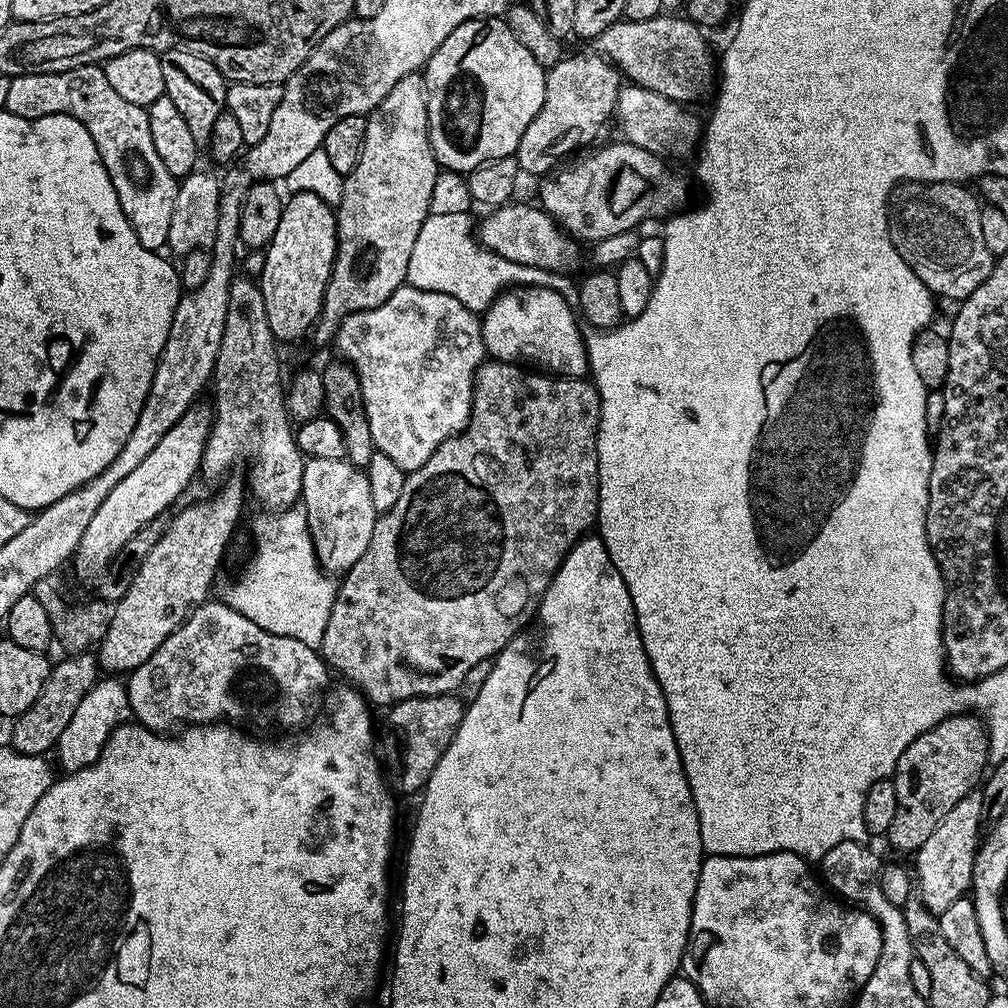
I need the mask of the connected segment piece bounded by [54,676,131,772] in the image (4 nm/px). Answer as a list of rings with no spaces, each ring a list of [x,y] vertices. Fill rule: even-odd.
[[[106,676],[99,679],[94,687],[82,698],[74,715],[70,718],[69,725],[62,730],[59,742],[54,749],[55,755],[62,764],[63,771],[76,771],[92,765],[100,757],[108,741],[109,734],[117,724],[127,721],[131,715],[127,687],[115,677]]]

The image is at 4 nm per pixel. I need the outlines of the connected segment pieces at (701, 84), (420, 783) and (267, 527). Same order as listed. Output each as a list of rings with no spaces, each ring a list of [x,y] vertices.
[[[661,14],[646,22],[623,19],[610,26],[610,30],[602,30],[594,41],[594,48],[609,64],[619,68],[625,81],[687,105],[688,100],[696,100],[708,91],[711,93],[718,76],[714,71],[714,60],[712,64],[708,40],[704,37],[707,36],[705,29],[683,15],[668,15]]]
[[[456,694],[411,696],[387,709],[388,729],[384,732],[384,752],[388,756],[393,755],[393,762],[400,767],[390,772],[394,784],[396,779],[397,789],[400,787],[404,792],[416,793],[423,789],[430,774],[434,774],[434,766],[438,766],[442,754],[446,754],[465,711],[465,701]]]
[[[301,507],[271,516],[274,517],[270,520],[262,516],[255,522],[254,554],[242,576],[225,590],[223,603],[250,618],[262,630],[297,638],[298,642],[317,649],[334,606],[337,581],[317,562],[308,520]]]

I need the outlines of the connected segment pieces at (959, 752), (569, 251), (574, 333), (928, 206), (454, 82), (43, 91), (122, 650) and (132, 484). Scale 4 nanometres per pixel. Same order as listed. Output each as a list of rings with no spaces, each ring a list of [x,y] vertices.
[[[975,714],[951,716],[914,738],[914,742],[902,750],[902,758],[898,758],[894,773],[898,811],[894,822],[890,822],[886,840],[900,852],[915,854],[922,842],[934,834],[938,822],[950,814],[951,808],[962,802],[966,794],[977,791],[989,764],[988,730],[983,719]]]
[[[509,202],[501,208],[491,209],[484,221],[478,224],[478,240],[481,245],[494,254],[510,259],[512,262],[525,263],[526,266],[545,268],[559,272],[568,270],[576,260],[577,241],[573,240],[543,208],[532,204]]]
[[[510,287],[500,292],[483,313],[481,328],[485,351],[493,360],[531,366],[565,378],[580,378],[588,372],[588,348],[584,345],[585,333],[580,332],[581,321],[573,305],[552,289]]]
[[[905,182],[897,184],[888,198],[888,229],[890,238],[902,254],[902,258],[922,278],[922,282],[937,297],[945,296],[948,300],[962,302],[990,274],[994,257],[991,250],[986,246],[982,238],[982,218],[980,210],[981,201],[975,195],[971,196],[967,192],[963,183],[958,184],[918,184],[915,182]]]
[[[504,18],[467,20],[458,26],[434,50],[422,69],[424,89],[428,95],[428,133],[430,146],[441,169],[467,174],[491,160],[516,155],[518,142],[526,134],[526,126],[534,122],[534,114],[542,110],[546,70],[534,62],[534,54],[514,38]]]
[[[100,64],[78,66],[74,70],[65,72],[11,77],[10,91],[6,94],[6,102],[2,108],[7,115],[26,118],[30,122],[47,116],[74,118],[76,123],[83,126],[85,132],[90,134],[92,147],[98,150],[100,162],[106,166],[108,171],[108,182],[116,192],[116,202],[122,206],[124,219],[130,222],[132,235],[138,238],[141,249],[160,250],[167,245],[170,234],[170,217],[174,214],[177,177],[172,176],[170,170],[166,170],[162,158],[158,158],[158,154],[154,151],[154,141],[150,139],[150,118],[147,108],[138,106],[134,102],[126,102],[126,98],[121,98],[111,88]]]
[[[232,479],[223,481],[224,489],[217,494],[216,500],[188,504],[168,520],[168,529],[158,538],[154,550],[146,554],[146,562],[142,562],[138,574],[134,574],[130,590],[126,590],[121,600],[115,601],[114,620],[98,644],[98,664],[103,671],[105,668],[105,673],[130,674],[142,666],[177,626],[188,619],[189,612],[209,599],[216,567],[223,562],[224,551],[236,532],[244,496],[246,500],[245,481]]]
[[[200,407],[188,408],[186,414],[166,430],[158,446],[154,446],[145,460],[127,478],[122,478],[110,494],[106,494],[102,506],[94,510],[94,518],[90,518],[90,526],[86,526],[86,534],[82,534],[76,554],[70,561],[70,568],[76,571],[78,579],[94,580],[102,576],[118,550],[122,550],[122,546],[142,530],[142,526],[161,519],[164,511],[191,486],[192,479],[197,479],[214,415],[211,407]]]

